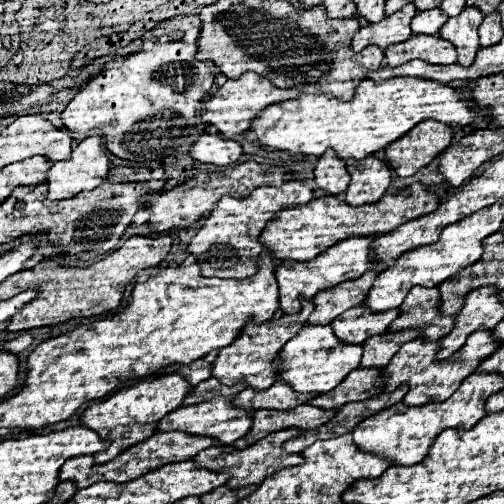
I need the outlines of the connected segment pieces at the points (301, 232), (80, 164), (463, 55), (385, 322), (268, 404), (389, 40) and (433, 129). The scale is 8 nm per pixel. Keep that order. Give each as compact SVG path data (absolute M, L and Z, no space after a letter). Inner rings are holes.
M412 183L408 189L402 189L396 195L384 195L378 203L350 207L344 201L338 201L334 195L322 195L312 199L306 205L296 205L290 209L282 209L280 215L264 227L260 233L260 243L280 261L310 261L318 257L328 247L344 241L348 237L378 237L384 233L394 231L396 227L404 225L406 221L424 217L438 207L438 197L426 191L420 183Z
M94 135L94 137L88 137L88 139L80 141L80 143L76 143L74 149L72 149L70 159L58 161L56 165L50 167L50 171L48 171L48 175L46 175L48 197L46 197L44 205L50 205L50 203L60 201L60 199L76 197L76 193L80 193L80 191L96 189L102 181L106 181L108 169L110 169L110 163L108 163L108 157L106 157L104 145L102 145L102 137L96 137L96 135Z
M466 7L460 15L450 17L440 27L440 37L450 41L458 51L458 63L470 67L480 49L478 45L478 27L484 19L484 13L474 7Z
M360 305L336 317L336 321L332 321L330 327L346 343L364 343L372 335L386 333L398 315L400 315L400 309L372 313L366 305Z
M276 381L270 389L258 391L256 395L248 395L246 389L236 397L236 405L242 409L278 409L278 411L288 411L298 405L308 403L310 399L318 397L318 393L298 393L294 391L288 383Z
M408 3L394 15L384 17L384 21L364 25L352 39L352 51L360 53L368 45L378 45L380 49L386 49L388 45L406 41L408 37L412 37L410 21L414 15L416 15L416 7Z
M424 121L386 147L386 159L400 177L410 177L426 167L452 143L452 129L438 121Z

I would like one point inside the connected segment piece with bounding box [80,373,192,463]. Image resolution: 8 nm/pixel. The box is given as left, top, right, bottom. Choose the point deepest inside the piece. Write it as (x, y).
(131, 415)

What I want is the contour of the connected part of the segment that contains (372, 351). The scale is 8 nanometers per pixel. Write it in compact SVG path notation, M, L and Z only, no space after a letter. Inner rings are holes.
M388 333L388 337L372 337L364 343L364 357L360 367L386 367L400 349L400 333Z

